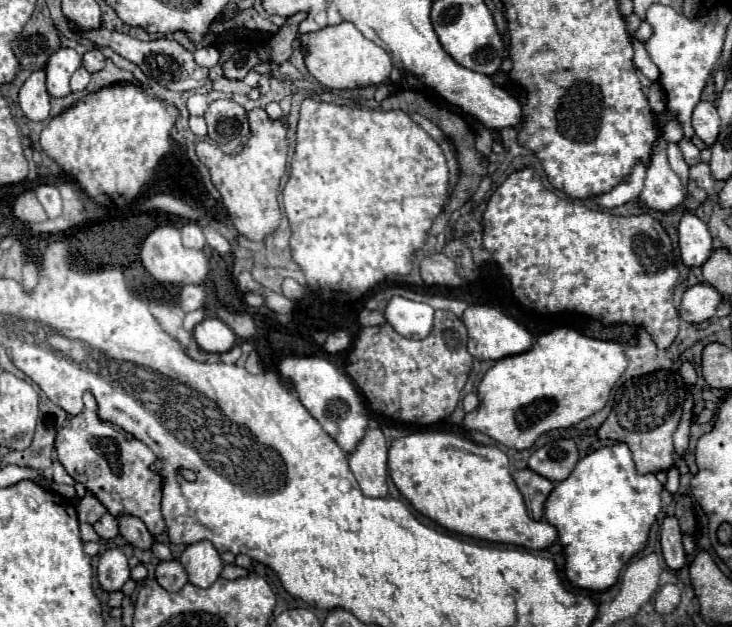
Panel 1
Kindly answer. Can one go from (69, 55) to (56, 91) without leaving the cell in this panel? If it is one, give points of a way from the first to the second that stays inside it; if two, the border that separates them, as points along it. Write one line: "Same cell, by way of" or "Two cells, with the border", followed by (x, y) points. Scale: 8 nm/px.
Same cell, by way of (52, 65), (58, 89)

